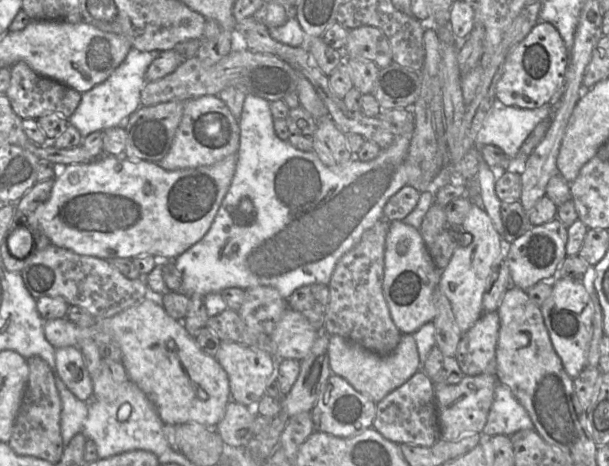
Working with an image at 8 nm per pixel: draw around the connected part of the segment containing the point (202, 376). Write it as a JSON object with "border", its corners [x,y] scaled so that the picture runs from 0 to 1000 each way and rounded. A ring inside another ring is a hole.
{"border":[[[238,639],[186,680],[159,685],[146,702],[99,682],[71,689],[71,706],[74,725],[90,749],[126,745],[141,727],[159,734],[163,721],[182,721],[199,747],[212,813],[250,861],[269,910],[322,906],[355,914],[368,895],[379,858],[373,800],[355,768],[332,755],[300,691],[278,678],[266,652]]]}

